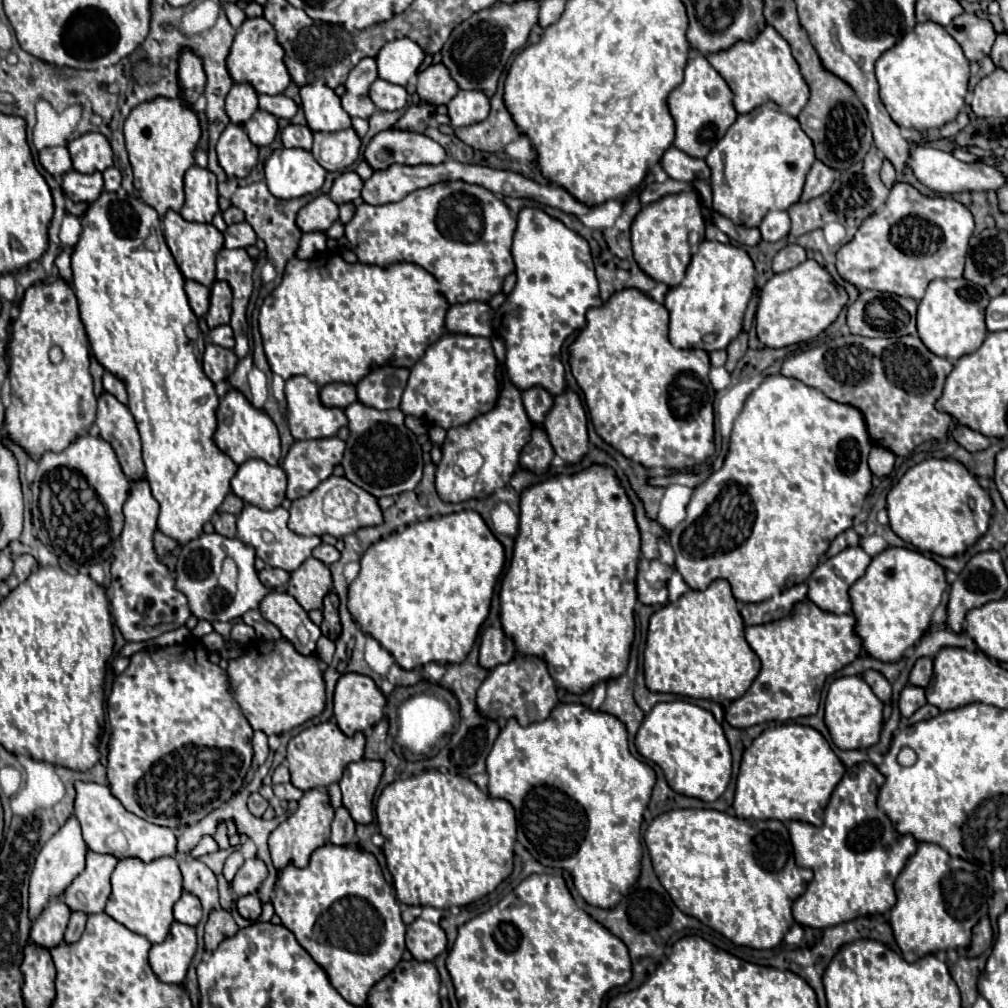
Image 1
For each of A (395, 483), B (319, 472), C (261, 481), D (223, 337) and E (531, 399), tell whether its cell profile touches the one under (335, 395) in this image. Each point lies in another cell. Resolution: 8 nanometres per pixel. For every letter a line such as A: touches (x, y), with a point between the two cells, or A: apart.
A: touches (350, 404)
B: apart
C: apart
D: apart
E: apart

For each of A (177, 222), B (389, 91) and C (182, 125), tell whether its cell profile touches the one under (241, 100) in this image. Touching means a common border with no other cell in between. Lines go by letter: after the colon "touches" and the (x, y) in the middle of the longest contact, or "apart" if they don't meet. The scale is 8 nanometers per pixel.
A: apart
B: apart
C: apart

